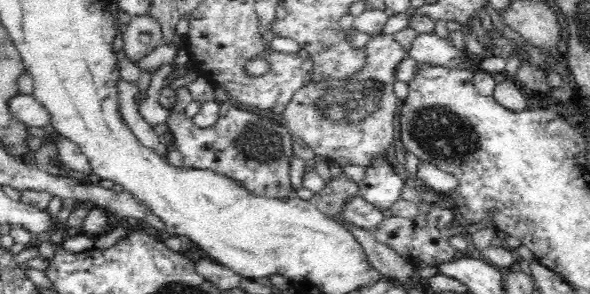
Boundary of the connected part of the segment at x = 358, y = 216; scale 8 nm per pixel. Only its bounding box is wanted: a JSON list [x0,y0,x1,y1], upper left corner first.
[335,194,384,231]

